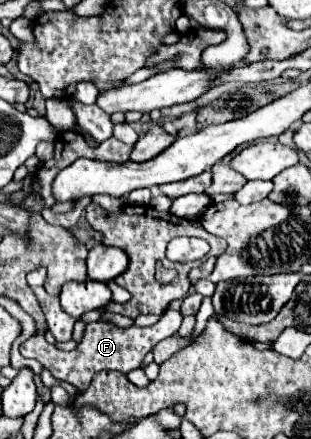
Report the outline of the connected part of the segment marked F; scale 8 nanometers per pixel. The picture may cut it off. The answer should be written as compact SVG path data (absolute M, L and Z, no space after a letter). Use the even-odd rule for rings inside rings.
M168 309L162 315L162 319L152 327L136 327L136 325L132 325L128 329L122 329L122 327L116 327L116 325L106 323L106 321L88 323L84 339L78 343L78 347L74 351L68 351L68 353L56 349L56 345L50 345L44 339L44 333L40 331L40 333L36 333L34 337L30 337L28 341L24 341L20 345L20 353L24 357L40 361L54 375L54 379L66 381L66 383L74 385L78 391L86 391L88 383L94 377L94 373L98 373L102 369L114 369L114 371L120 371L120 373L128 373L132 369L138 369L142 365L144 355L156 343L160 343L166 337L176 335L176 331L180 329L180 323L182 323L182 315L176 309Z

